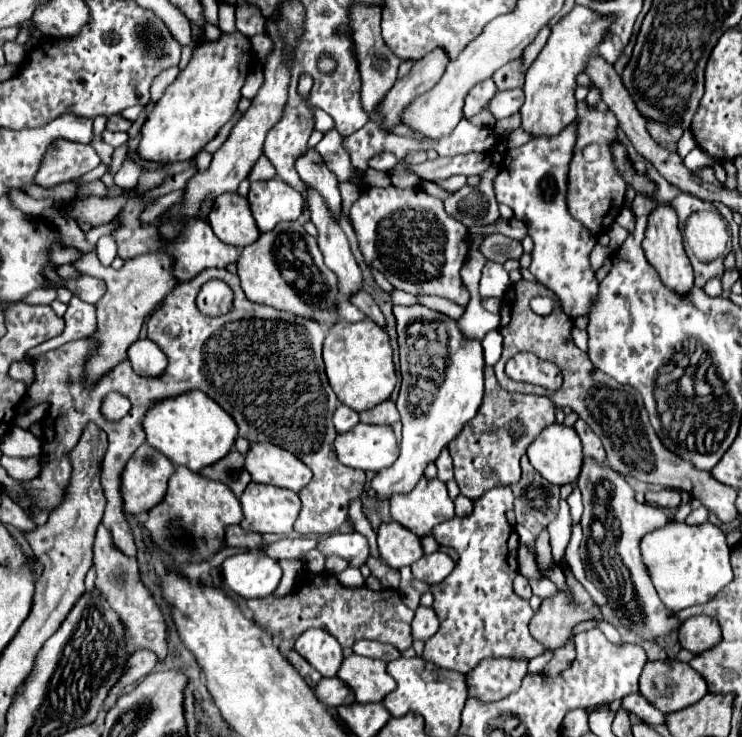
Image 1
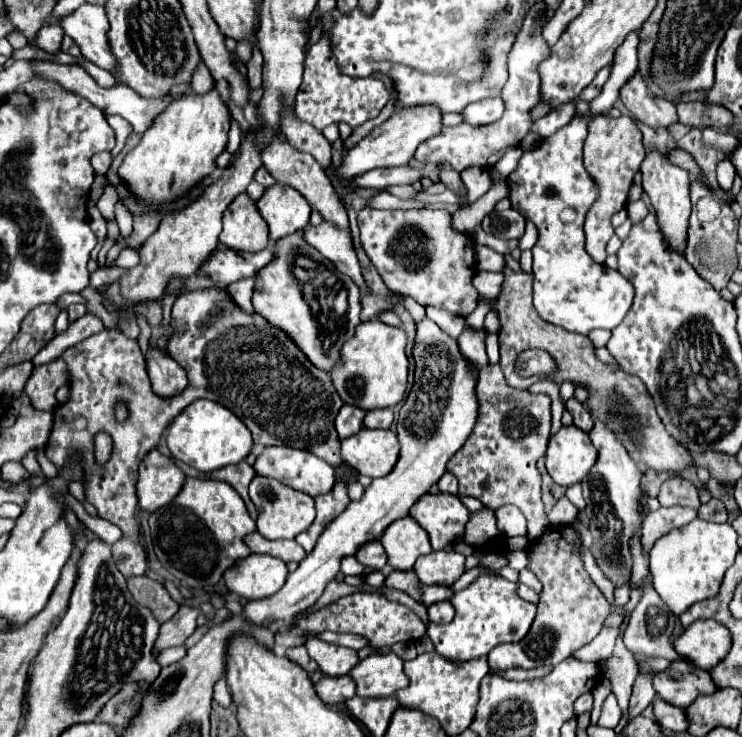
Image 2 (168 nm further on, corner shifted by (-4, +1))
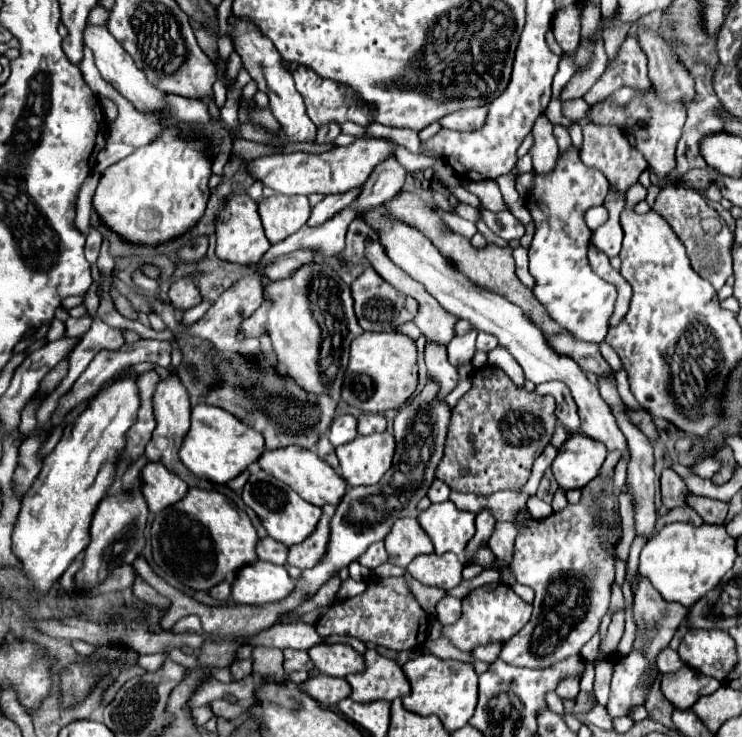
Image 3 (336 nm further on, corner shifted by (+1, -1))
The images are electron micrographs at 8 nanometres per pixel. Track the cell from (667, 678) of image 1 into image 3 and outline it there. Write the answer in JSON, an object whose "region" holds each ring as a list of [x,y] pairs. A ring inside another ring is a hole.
{"region":[[[690,667],[662,675],[662,693],[676,709],[690,709],[702,695],[712,695],[720,683]]]}

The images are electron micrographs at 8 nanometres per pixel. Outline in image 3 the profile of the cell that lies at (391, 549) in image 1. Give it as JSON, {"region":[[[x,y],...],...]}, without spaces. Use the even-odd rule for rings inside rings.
{"region":[[[416,517],[398,519],[384,543],[390,563],[400,567],[408,567],[408,563],[422,553],[434,553],[434,545]]]}

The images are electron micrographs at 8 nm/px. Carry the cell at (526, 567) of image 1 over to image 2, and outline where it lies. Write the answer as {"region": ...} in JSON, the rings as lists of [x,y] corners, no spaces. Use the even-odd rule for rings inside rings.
{"region":[[[485,365],[479,371],[477,397],[477,425],[465,445],[451,457],[447,469],[459,479],[459,493],[473,495],[485,507],[497,509],[507,503],[517,505],[527,520],[527,541],[533,543],[547,527],[547,515],[541,503],[541,477],[535,463],[545,455],[551,433],[551,397],[545,393],[533,395],[529,391],[511,389],[499,365]]]}

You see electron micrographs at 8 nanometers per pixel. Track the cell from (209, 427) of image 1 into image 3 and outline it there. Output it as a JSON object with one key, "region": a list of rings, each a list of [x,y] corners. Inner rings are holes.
{"region":[[[196,405],[192,409],[192,425],[186,435],[186,443],[182,445],[180,459],[200,479],[226,485],[230,479],[244,473],[248,465],[256,463],[262,451],[264,451],[264,439],[258,431],[244,425],[240,419],[236,419],[234,415],[230,415],[220,407]]]}

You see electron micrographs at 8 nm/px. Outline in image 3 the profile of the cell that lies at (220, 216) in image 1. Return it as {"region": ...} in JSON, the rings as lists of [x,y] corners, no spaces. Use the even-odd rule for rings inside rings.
{"region":[[[236,193],[226,201],[226,205],[218,213],[214,227],[216,227],[216,255],[222,261],[238,265],[256,265],[260,263],[262,255],[270,249],[270,241],[262,231],[256,203],[246,193]]]}

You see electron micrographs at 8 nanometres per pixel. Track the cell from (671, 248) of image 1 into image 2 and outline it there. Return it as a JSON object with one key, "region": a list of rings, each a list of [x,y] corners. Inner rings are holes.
{"region":[[[651,153],[645,157],[641,163],[641,173],[643,173],[643,189],[651,199],[651,205],[657,213],[657,225],[671,249],[685,257],[685,243],[687,243],[687,225],[689,225],[689,215],[691,215],[691,203],[689,203],[689,177],[687,171],[671,165],[665,155]]]}

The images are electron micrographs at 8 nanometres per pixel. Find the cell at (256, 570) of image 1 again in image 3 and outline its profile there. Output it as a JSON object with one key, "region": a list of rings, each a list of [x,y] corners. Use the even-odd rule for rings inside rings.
{"region":[[[256,561],[240,569],[232,585],[232,599],[240,605],[266,605],[286,599],[294,587],[286,567]]]}

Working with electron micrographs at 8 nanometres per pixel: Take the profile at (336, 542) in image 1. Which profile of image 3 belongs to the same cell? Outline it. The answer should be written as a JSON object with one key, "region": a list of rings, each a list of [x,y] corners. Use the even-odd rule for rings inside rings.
{"region":[[[384,541],[372,543],[372,545],[366,549],[366,553],[362,553],[362,555],[358,557],[358,563],[364,565],[364,567],[368,567],[368,569],[376,569],[378,565],[382,565],[382,563],[386,563],[386,561],[388,561],[388,553],[386,553],[386,549],[384,549]]]}

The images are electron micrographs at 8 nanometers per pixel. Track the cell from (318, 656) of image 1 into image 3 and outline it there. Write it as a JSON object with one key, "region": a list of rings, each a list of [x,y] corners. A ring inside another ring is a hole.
{"region":[[[334,643],[334,645],[314,645],[310,651],[310,659],[314,661],[316,669],[330,677],[346,677],[350,673],[364,671],[364,655],[356,653],[350,645]]]}

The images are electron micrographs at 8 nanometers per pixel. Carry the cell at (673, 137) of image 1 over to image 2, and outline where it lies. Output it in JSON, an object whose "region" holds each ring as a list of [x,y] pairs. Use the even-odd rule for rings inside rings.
{"region":[[[639,73],[621,89],[621,101],[633,119],[649,127],[671,127],[679,121],[675,103],[651,93]]]}

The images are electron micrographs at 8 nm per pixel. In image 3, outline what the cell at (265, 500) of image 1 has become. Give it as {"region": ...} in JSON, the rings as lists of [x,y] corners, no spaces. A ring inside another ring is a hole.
{"region":[[[250,467],[250,479],[248,483],[244,485],[244,491],[242,491],[242,501],[260,517],[262,525],[266,527],[268,535],[272,539],[278,539],[282,543],[286,543],[288,547],[290,545],[296,545],[296,543],[302,543],[306,537],[310,537],[320,521],[320,515],[322,515],[322,509],[316,507],[316,505],[310,505],[308,501],[304,501],[302,497],[298,497],[288,483],[282,483],[278,481],[276,477],[268,475],[266,471],[262,471],[260,467]]]}

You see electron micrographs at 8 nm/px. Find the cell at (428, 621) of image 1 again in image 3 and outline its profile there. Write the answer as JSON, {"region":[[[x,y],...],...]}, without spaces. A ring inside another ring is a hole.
{"region":[[[448,595],[448,597],[444,597],[444,599],[438,603],[438,607],[436,607],[436,617],[440,619],[442,625],[452,625],[452,623],[456,623],[456,621],[460,619],[460,615],[462,615],[462,603],[460,603],[458,597]]]}

